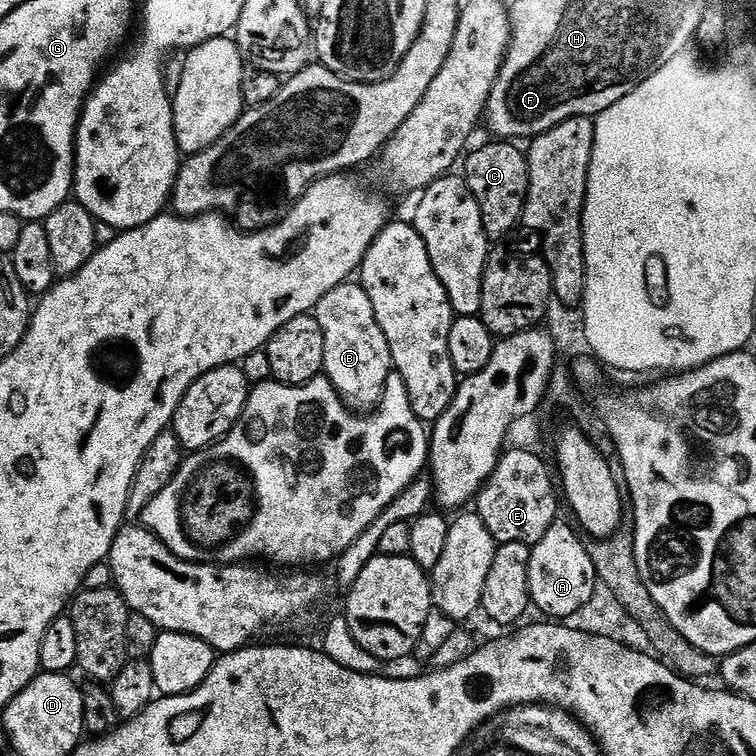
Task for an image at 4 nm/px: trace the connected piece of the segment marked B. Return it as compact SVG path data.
M356 282L339 284L318 301L314 315L324 343L323 375L349 408L360 414L373 411L384 397L384 383L388 381L393 366L386 334L382 334L382 326L378 326L366 290Z

